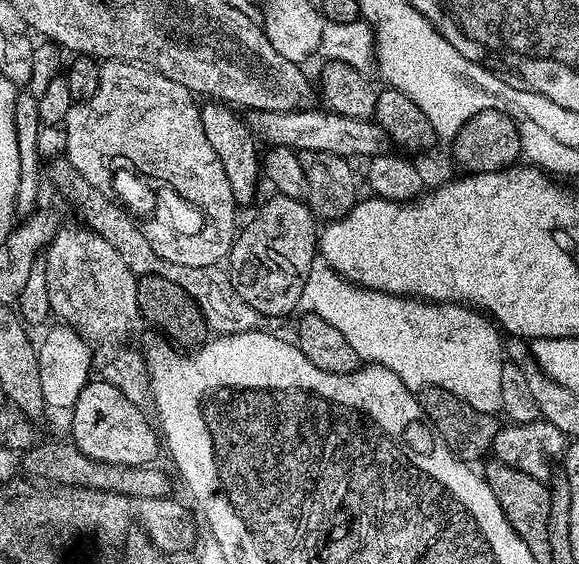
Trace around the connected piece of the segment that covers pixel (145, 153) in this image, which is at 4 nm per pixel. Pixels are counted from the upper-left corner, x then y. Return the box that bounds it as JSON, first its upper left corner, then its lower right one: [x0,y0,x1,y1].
[64,61,238,239]

